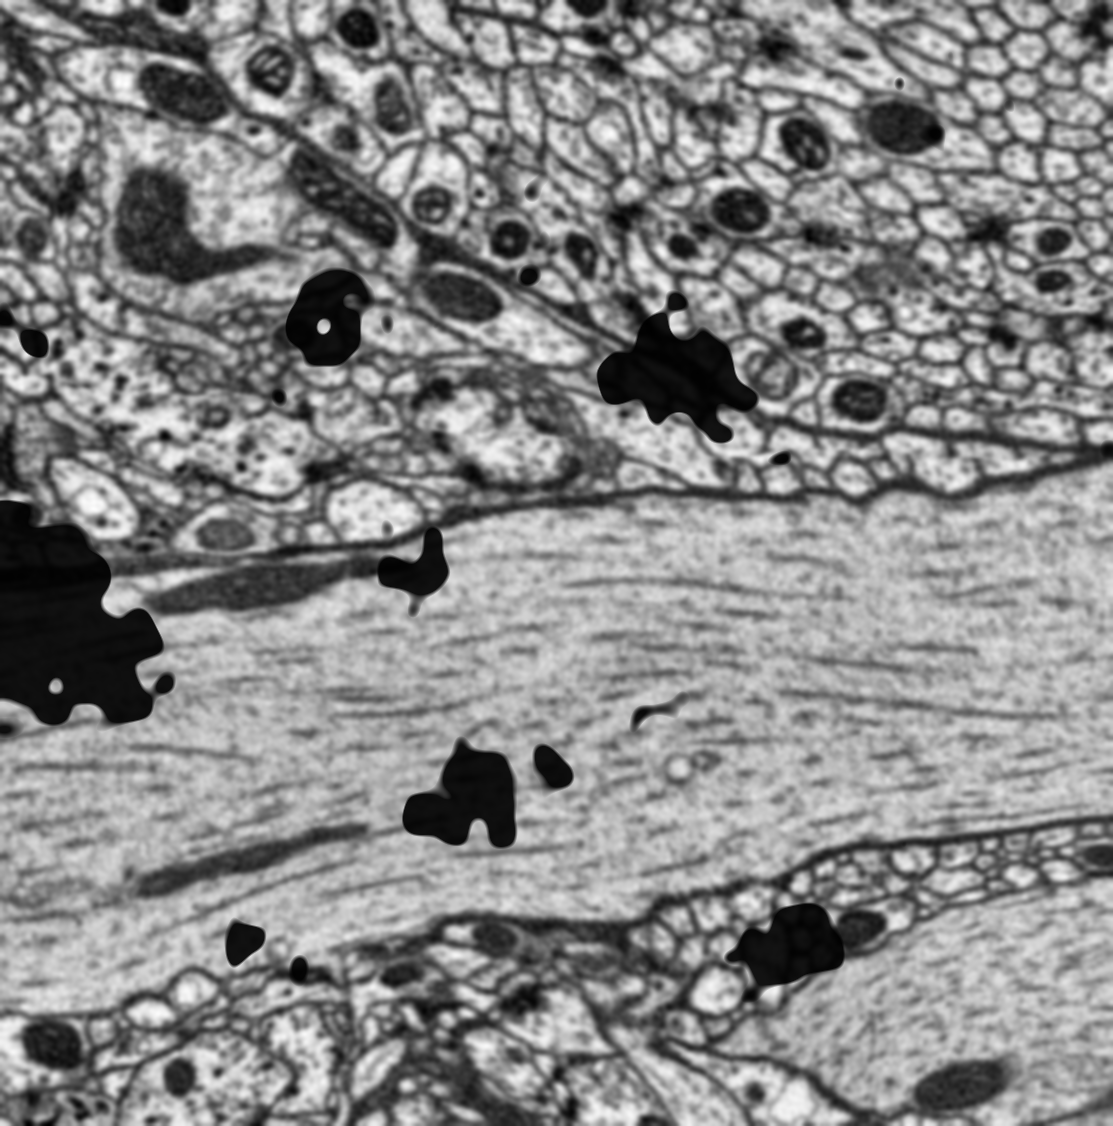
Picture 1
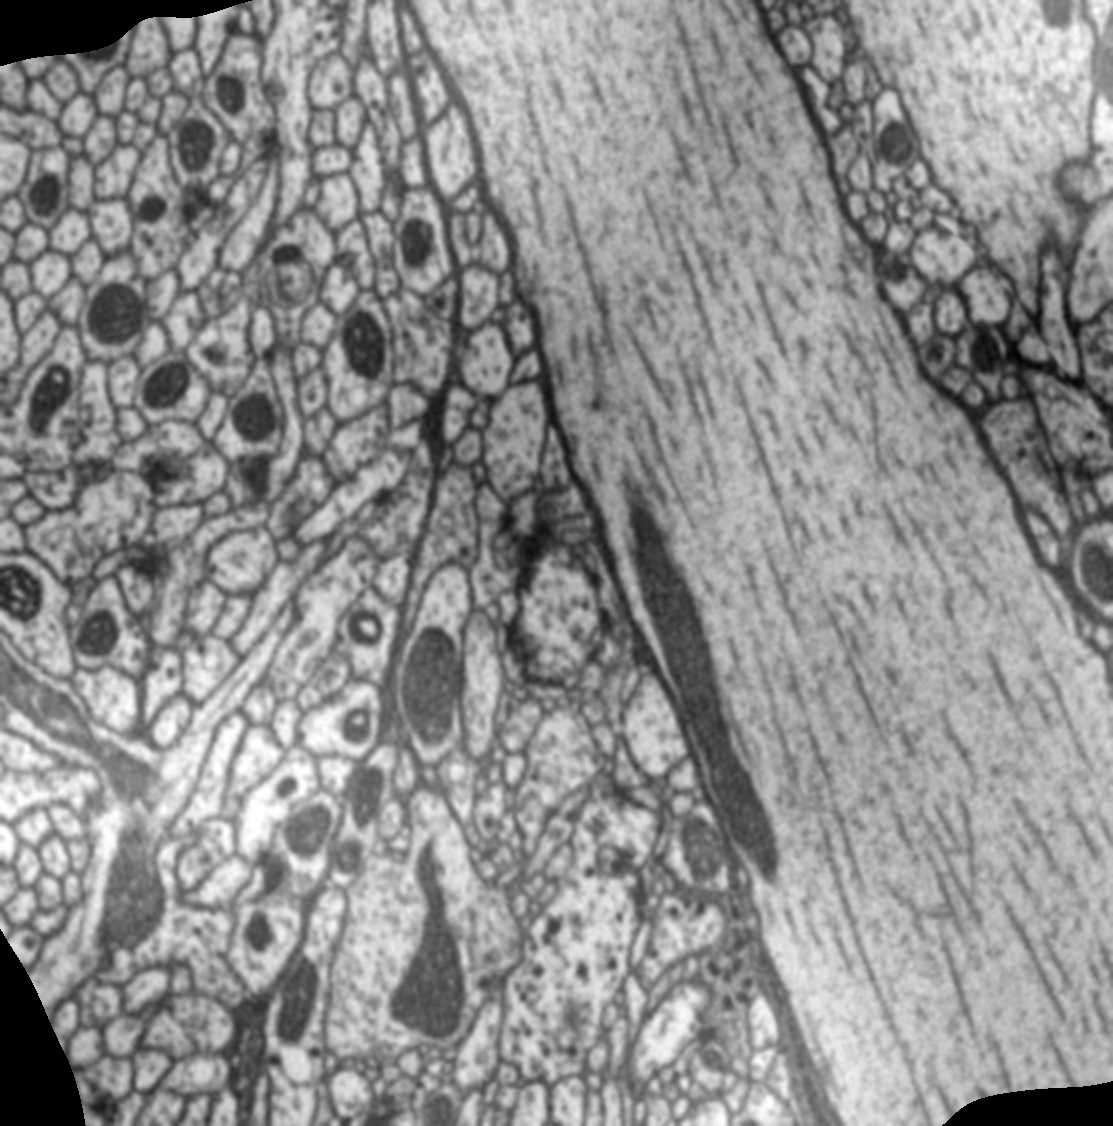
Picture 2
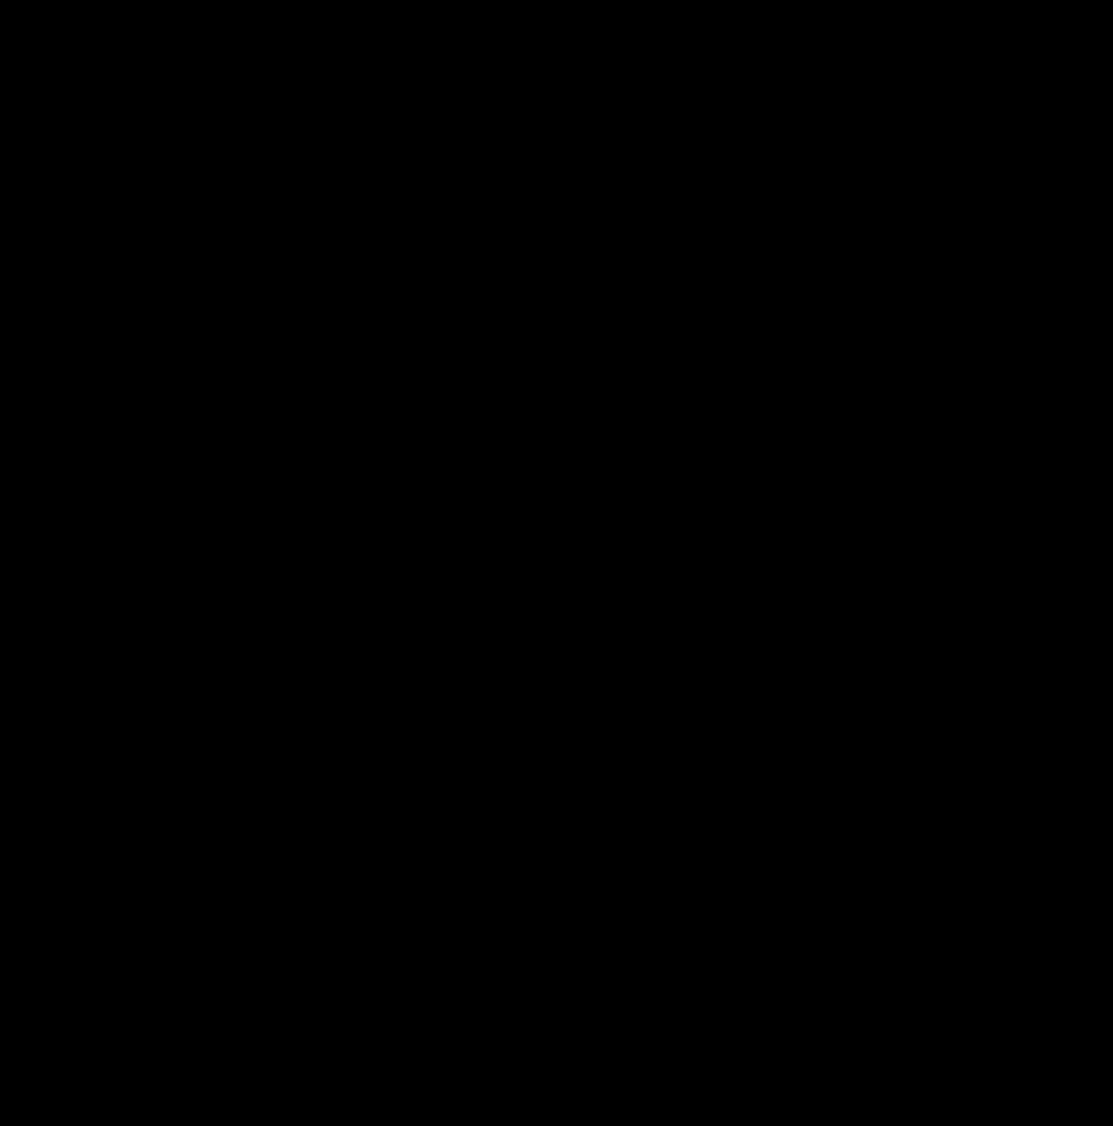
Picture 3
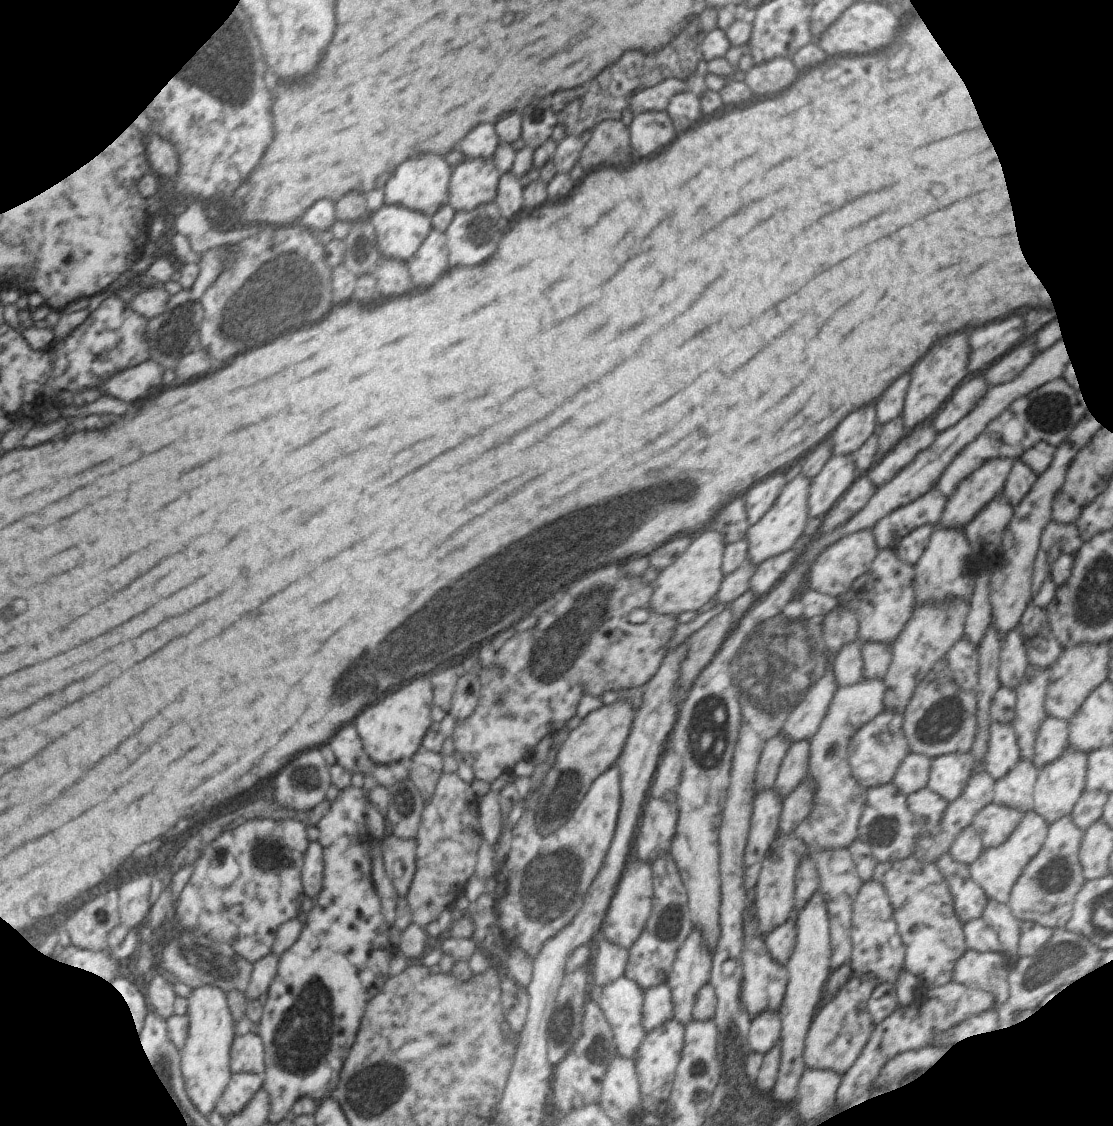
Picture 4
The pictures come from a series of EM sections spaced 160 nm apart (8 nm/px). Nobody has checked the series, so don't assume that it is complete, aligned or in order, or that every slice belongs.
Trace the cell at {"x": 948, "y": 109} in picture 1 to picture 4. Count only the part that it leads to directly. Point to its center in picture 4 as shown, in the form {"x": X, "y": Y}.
{"x": 1086, "y": 811}

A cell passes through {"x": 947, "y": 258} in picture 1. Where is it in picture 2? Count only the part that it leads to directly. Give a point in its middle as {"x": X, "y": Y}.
{"x": 237, "y": 251}

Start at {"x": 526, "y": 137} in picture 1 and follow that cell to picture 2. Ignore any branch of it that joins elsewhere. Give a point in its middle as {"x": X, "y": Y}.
{"x": 207, "y": 662}

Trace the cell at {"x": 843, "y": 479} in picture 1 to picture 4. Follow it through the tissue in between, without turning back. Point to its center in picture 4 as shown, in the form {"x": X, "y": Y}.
{"x": 851, "y": 432}

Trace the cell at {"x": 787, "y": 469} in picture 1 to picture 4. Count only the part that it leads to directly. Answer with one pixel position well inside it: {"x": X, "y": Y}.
{"x": 758, "y": 500}

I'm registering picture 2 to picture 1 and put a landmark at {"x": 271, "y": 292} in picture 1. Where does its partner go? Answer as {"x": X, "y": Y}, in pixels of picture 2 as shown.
{"x": 455, "y": 854}

